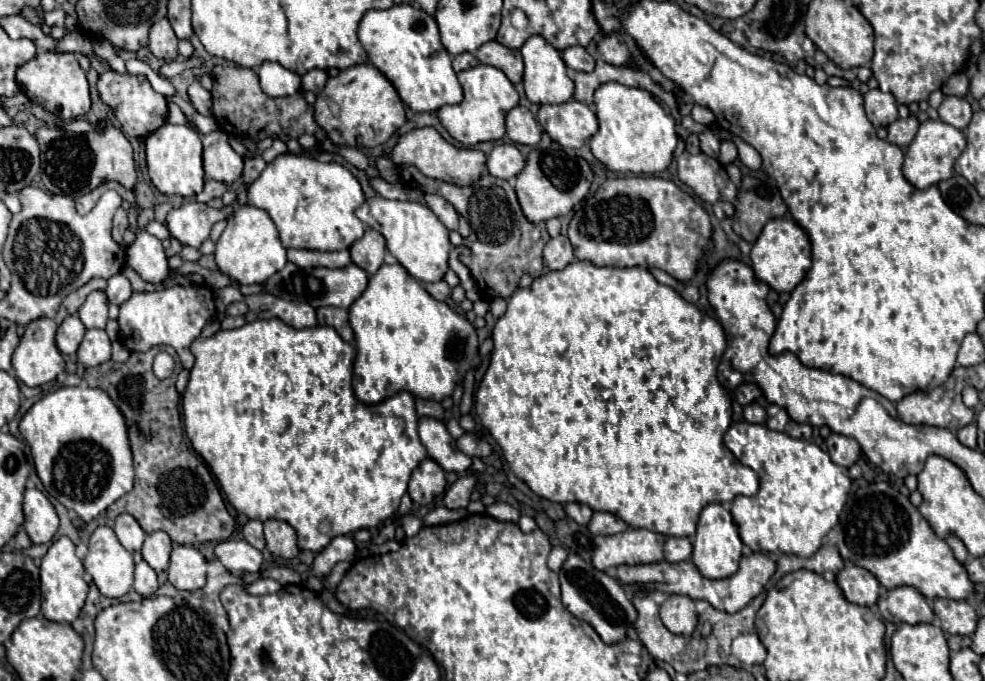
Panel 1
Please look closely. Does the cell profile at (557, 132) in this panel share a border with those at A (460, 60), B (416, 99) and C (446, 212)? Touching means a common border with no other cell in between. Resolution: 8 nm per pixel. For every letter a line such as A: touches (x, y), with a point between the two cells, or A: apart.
A: apart
B: apart
C: apart

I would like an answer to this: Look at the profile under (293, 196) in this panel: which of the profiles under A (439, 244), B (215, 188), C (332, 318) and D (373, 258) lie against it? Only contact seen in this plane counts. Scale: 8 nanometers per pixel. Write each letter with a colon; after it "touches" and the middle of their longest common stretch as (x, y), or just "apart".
A: touches (356, 214)
B: apart
C: apart
D: touches (358, 238)

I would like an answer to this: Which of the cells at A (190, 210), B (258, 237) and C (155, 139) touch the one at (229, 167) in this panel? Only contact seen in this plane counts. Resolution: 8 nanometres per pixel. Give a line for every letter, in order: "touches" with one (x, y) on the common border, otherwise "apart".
A: apart
B: apart
C: touches (202, 155)

